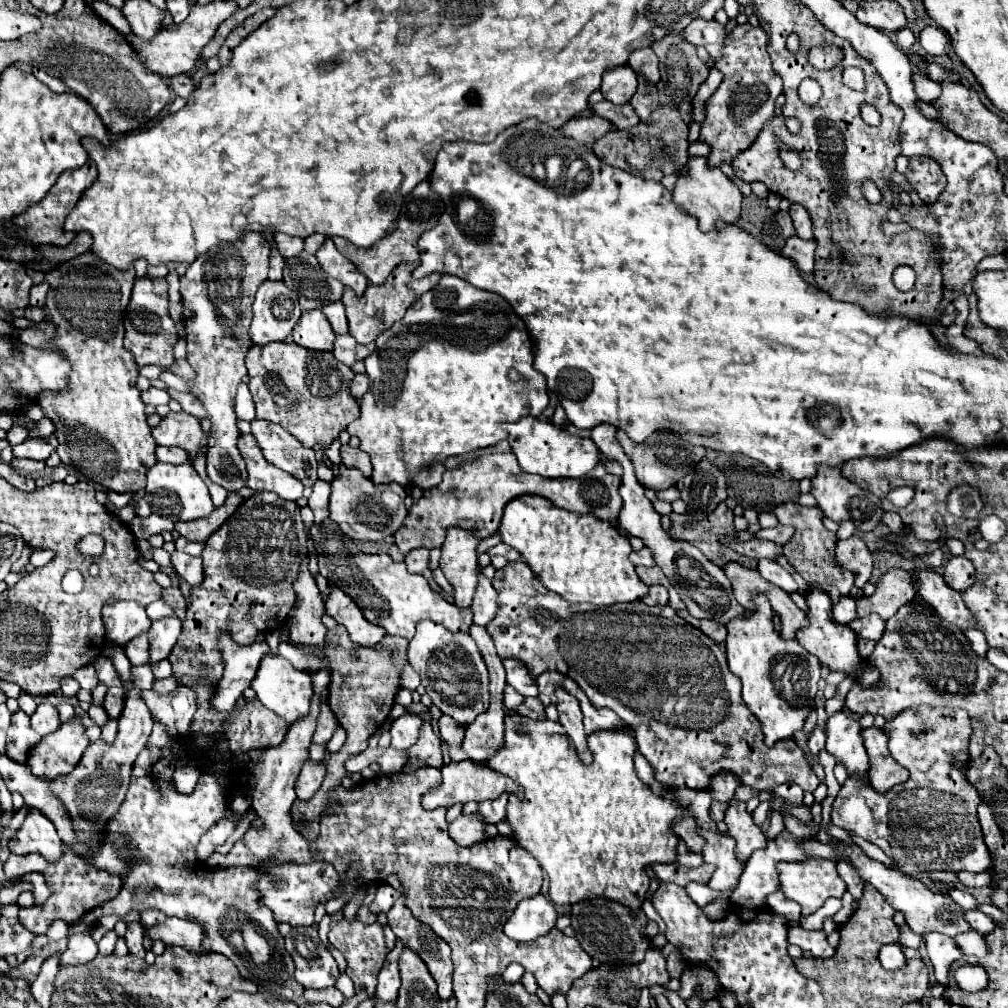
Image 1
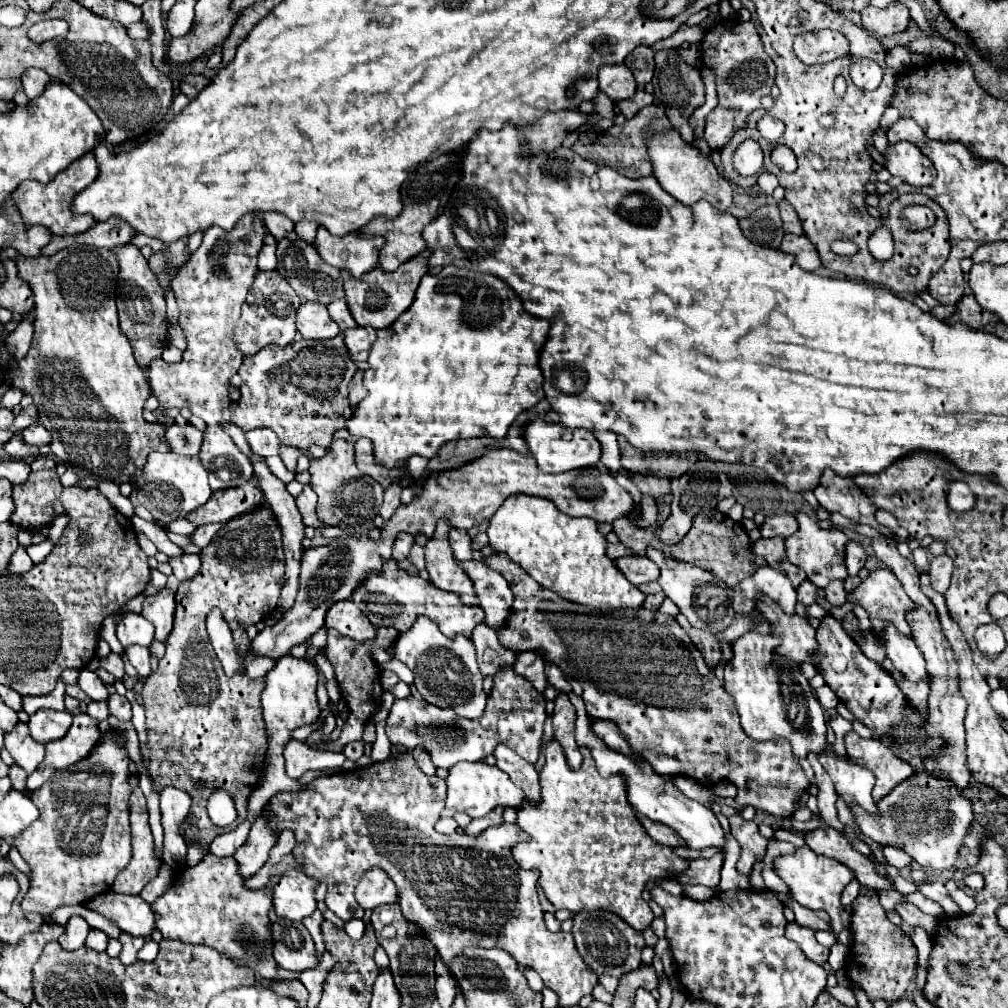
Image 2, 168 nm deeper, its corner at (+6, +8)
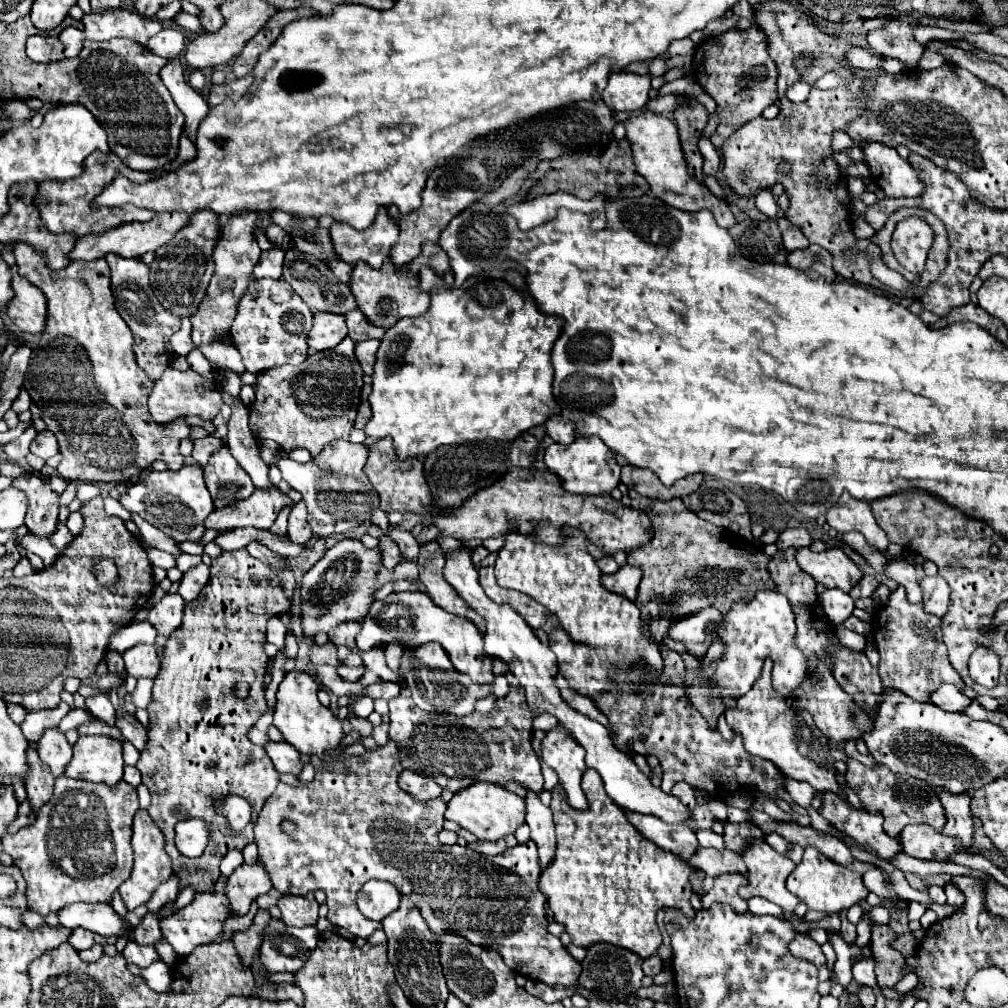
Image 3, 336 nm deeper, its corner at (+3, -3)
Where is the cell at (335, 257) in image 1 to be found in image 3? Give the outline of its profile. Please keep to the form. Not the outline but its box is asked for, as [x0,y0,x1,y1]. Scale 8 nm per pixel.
[330,207,398,269]

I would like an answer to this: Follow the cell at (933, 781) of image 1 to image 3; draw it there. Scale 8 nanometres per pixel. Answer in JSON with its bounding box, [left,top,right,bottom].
[900,825,958,861]

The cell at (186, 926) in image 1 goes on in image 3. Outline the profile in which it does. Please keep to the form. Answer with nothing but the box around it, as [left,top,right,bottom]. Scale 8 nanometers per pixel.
[58,903,130,935]

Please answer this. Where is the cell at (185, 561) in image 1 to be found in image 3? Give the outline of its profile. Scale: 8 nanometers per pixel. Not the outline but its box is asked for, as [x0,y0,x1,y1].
[178,563,210,601]

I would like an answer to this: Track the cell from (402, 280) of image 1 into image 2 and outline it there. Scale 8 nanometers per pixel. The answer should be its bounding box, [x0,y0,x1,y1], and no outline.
[341,254,427,330]

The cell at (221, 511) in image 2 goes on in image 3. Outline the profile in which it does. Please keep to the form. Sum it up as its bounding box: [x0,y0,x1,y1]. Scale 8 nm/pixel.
[206,487,294,529]

